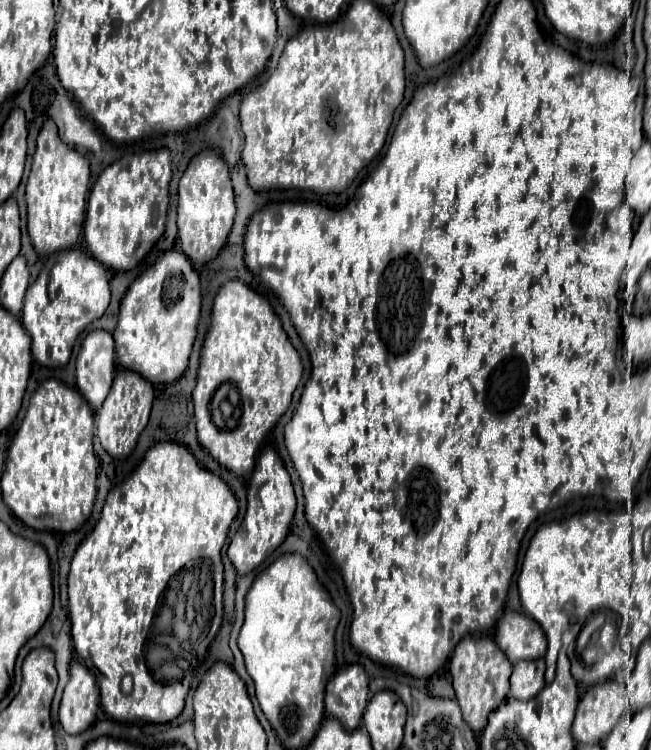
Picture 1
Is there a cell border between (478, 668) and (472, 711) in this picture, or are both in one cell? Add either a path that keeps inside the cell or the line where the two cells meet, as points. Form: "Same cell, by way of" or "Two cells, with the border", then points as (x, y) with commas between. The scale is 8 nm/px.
Same cell, by way of (475, 711)

